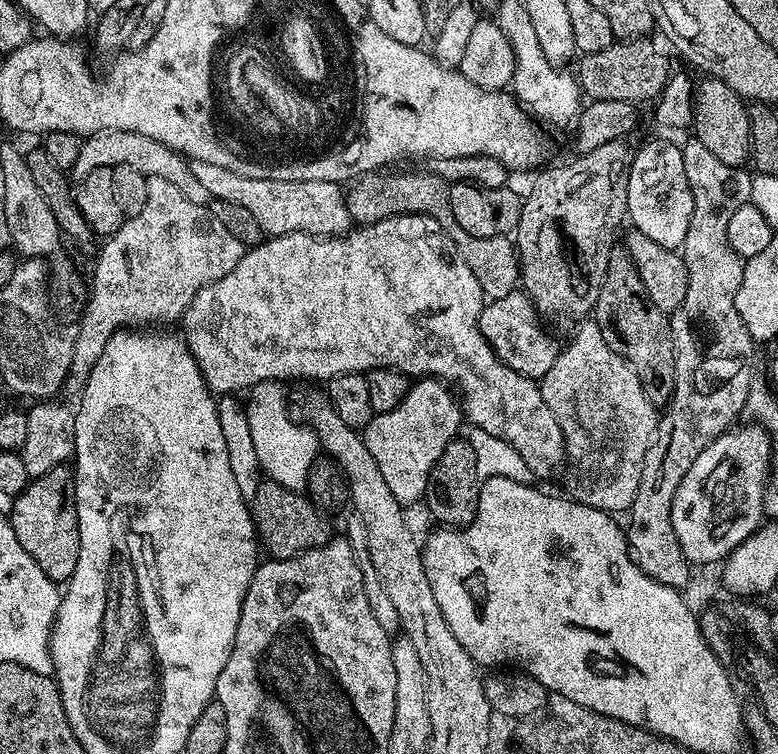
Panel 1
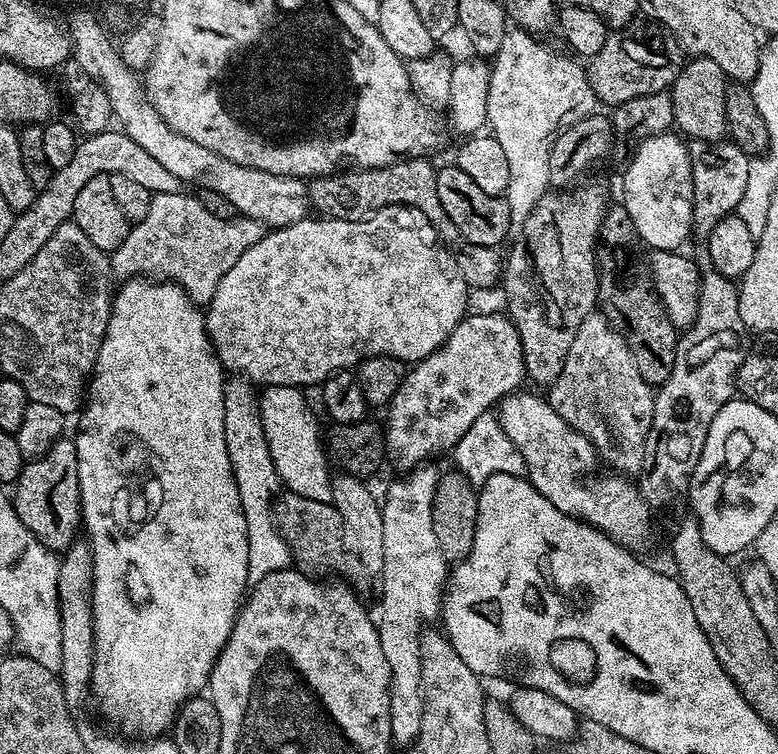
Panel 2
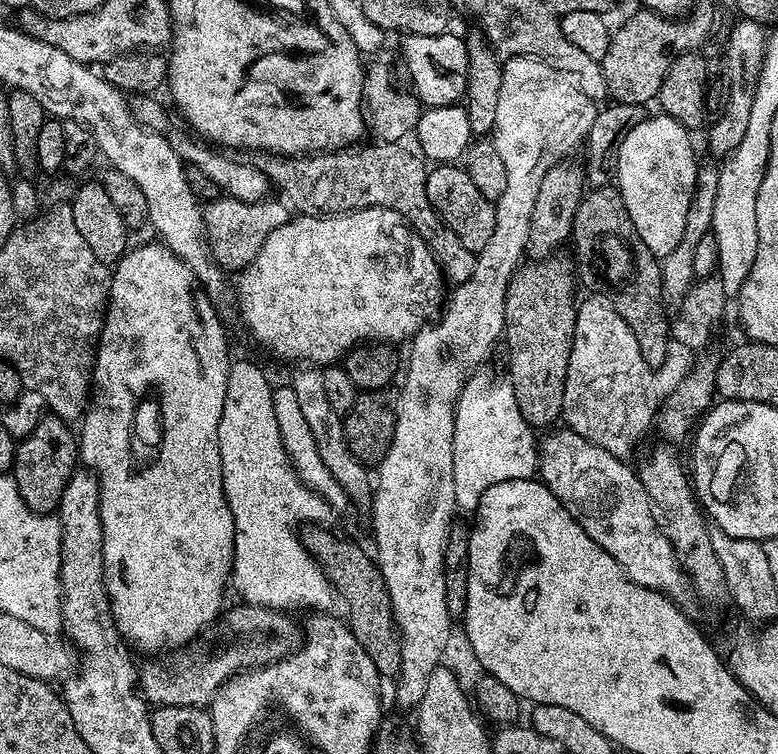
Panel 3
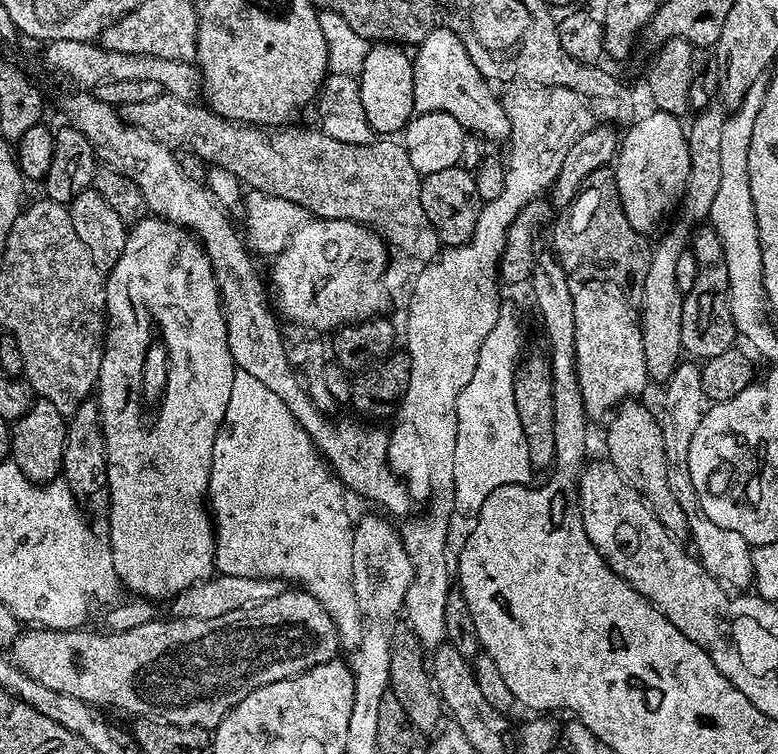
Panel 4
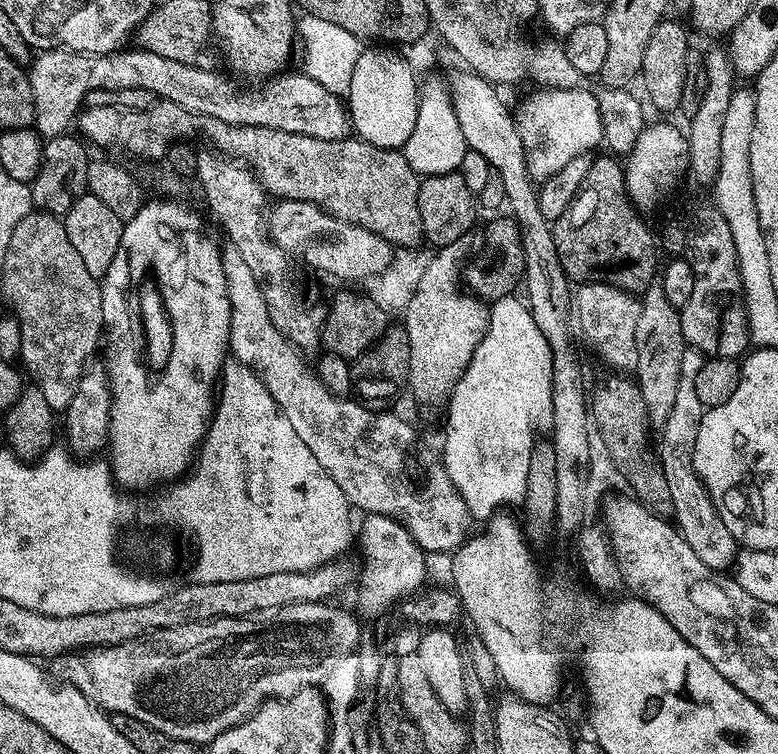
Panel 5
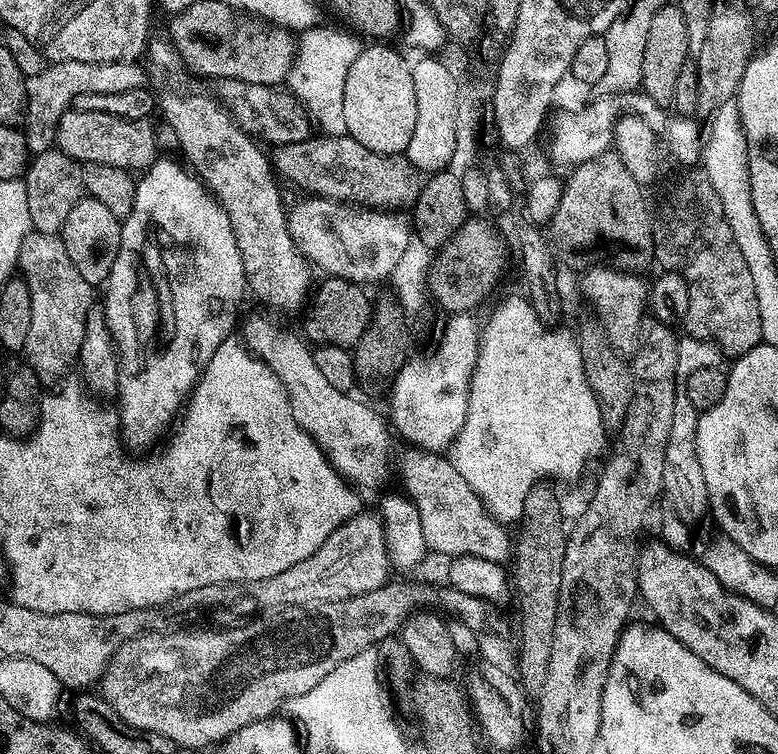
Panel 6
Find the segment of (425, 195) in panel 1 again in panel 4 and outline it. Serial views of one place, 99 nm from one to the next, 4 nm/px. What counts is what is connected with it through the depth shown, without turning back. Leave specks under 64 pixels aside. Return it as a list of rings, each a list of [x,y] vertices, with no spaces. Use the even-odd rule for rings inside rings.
[[[162,94],[158,98],[150,98],[150,102],[134,102],[127,105],[123,109],[122,115],[131,124],[133,128],[140,129],[146,136],[151,136],[157,140],[159,144],[166,145],[167,148],[173,150],[192,151],[198,158],[205,161],[208,166],[221,168],[222,170],[230,170],[230,174],[234,174],[240,179],[241,185],[247,186],[254,192],[265,192],[271,196],[278,198],[286,198],[286,202],[294,202],[298,206],[302,206],[313,217],[322,220],[352,220],[355,224],[365,225],[373,230],[378,230],[380,235],[393,249],[396,248],[400,252],[405,252],[412,260],[420,260],[419,262],[431,262],[440,255],[442,245],[438,234],[434,230],[434,226],[430,226],[430,218],[426,218],[426,210],[422,210],[422,202],[420,201],[420,181],[422,173],[414,170],[413,164],[408,157],[408,151],[405,150],[403,143],[394,141],[392,138],[376,138],[371,144],[351,144],[350,142],[338,142],[338,138],[330,138],[323,130],[315,130],[311,132],[308,128],[296,128],[297,126],[257,126],[255,124],[237,124],[234,120],[223,120],[220,115],[211,108],[200,102],[183,100],[177,96],[169,96]]]

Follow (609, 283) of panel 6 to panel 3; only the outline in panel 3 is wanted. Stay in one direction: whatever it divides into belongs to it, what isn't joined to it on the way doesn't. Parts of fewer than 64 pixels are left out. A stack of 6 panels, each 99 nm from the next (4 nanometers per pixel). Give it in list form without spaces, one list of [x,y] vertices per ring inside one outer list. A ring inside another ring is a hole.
[[[588,294],[588,297],[579,301],[576,309],[577,320],[574,326],[572,349],[569,356],[569,369],[566,370],[565,390],[564,390],[564,407],[562,411],[562,420],[568,424],[567,427],[579,434],[582,438],[586,438],[590,442],[594,442],[598,446],[602,446],[602,450],[610,450],[610,454],[621,458],[628,458],[628,455],[635,450],[640,444],[640,439],[648,432],[648,427],[653,427],[654,421],[658,416],[658,396],[656,400],[656,376],[657,373],[646,362],[646,358],[642,358],[642,350],[638,347],[638,338],[634,338],[634,330],[630,330],[630,326],[626,326],[626,318],[622,318],[622,314],[618,314],[618,310],[614,310],[614,306],[605,296],[599,294]]]

